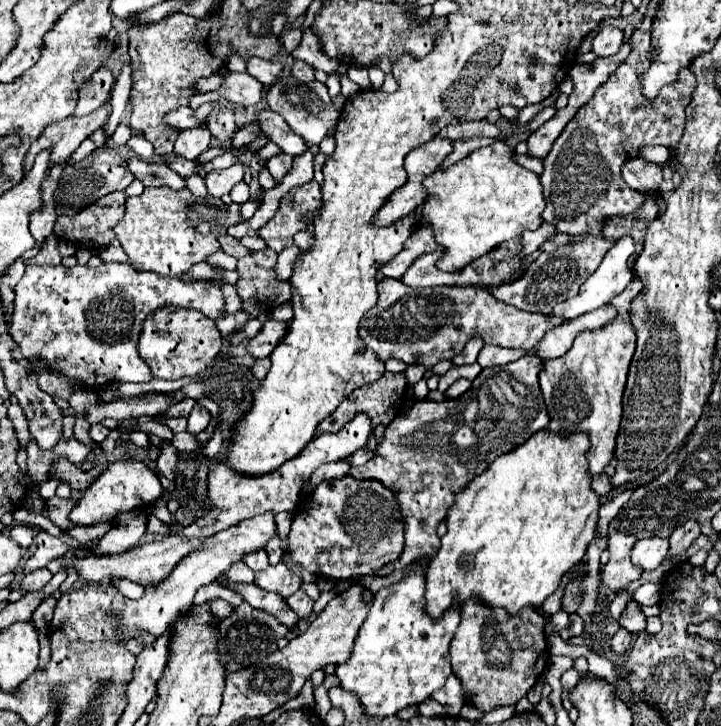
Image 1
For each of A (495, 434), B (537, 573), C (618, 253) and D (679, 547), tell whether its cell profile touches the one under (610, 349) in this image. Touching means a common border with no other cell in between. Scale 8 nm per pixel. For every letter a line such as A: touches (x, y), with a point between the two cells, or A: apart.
A: touches (542, 394)
B: touches (588, 441)
C: touches (623, 291)
D: apart

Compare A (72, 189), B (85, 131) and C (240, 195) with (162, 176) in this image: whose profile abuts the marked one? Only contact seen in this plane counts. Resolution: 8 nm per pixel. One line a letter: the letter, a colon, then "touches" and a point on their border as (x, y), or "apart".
A: touches (128, 168)
B: apart
C: apart

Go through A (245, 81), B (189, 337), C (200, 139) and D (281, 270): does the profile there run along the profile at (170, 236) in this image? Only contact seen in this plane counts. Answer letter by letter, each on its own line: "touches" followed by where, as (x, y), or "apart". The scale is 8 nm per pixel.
A: apart
B: apart
C: apart
D: apart

